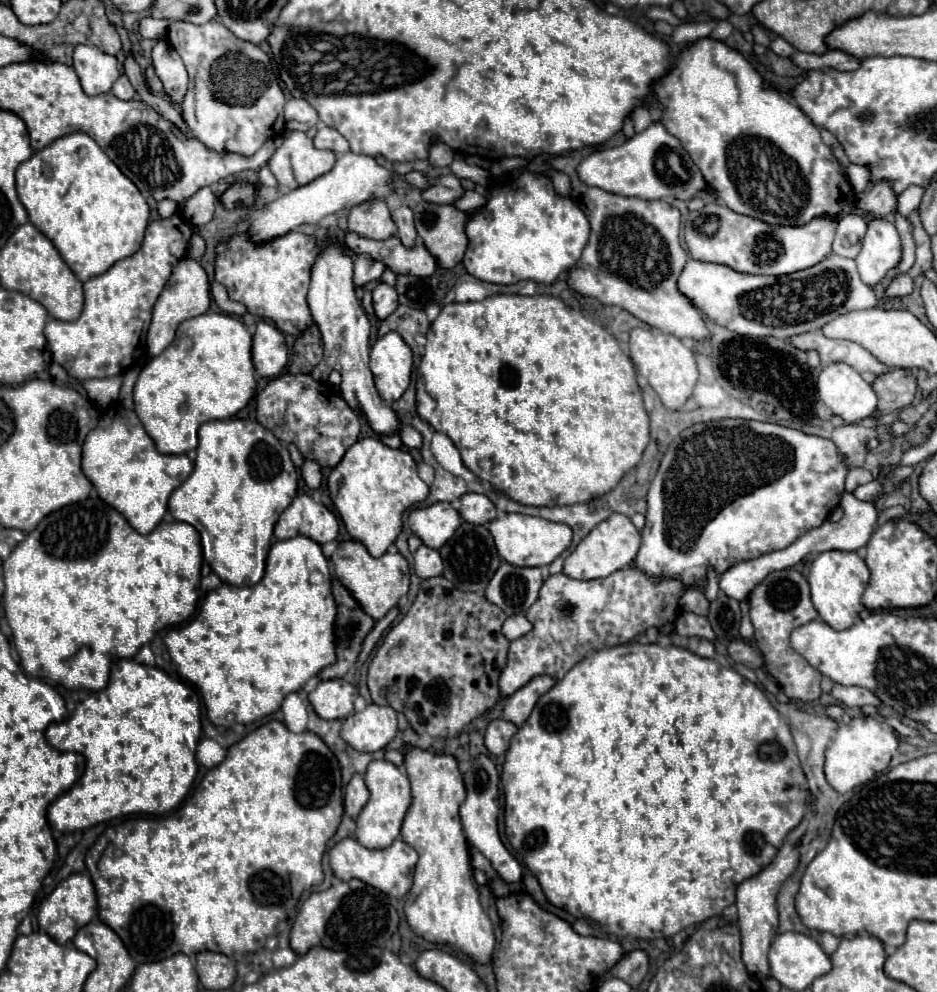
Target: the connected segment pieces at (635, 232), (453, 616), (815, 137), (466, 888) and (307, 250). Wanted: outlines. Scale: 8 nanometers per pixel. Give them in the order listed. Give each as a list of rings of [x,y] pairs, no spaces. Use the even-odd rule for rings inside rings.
[[[594,148],[558,156],[552,166],[566,172],[574,190],[582,190],[582,208],[592,226],[590,242],[582,252],[576,268],[570,270],[568,284],[584,296],[598,298],[602,304],[620,306],[634,314],[638,320],[654,326],[666,334],[704,342],[710,340],[710,330],[700,310],[678,290],[678,276],[688,260],[688,254],[680,246],[680,212],[678,208],[660,200],[626,198],[590,188],[578,180],[576,168],[582,158],[592,154]]]
[[[438,576],[438,578],[428,578],[422,582],[420,586],[420,592],[416,596],[416,600],[412,602],[410,610],[406,612],[406,616],[384,636],[384,642],[382,646],[376,650],[376,656],[372,658],[370,666],[368,666],[368,690],[370,690],[370,696],[372,696],[372,702],[374,704],[382,704],[382,706],[392,706],[396,712],[402,712],[408,720],[408,724],[414,728],[416,734],[430,734],[430,736],[438,736],[438,738],[456,738],[472,720],[476,720],[478,716],[482,716],[486,710],[490,710],[498,698],[500,698],[500,686],[498,686],[498,678],[500,678],[500,672],[502,668],[506,666],[506,654],[508,654],[508,646],[510,646],[510,640],[502,634],[502,622],[506,620],[506,614],[490,604],[484,594],[478,594],[478,592],[462,592],[462,590],[456,590],[444,576]]]
[[[712,38],[694,42],[682,52],[670,74],[656,84],[654,92],[662,108],[664,128],[682,142],[708,186],[716,190],[730,210],[770,226],[808,224],[818,216],[836,218],[846,208],[854,212],[856,198],[852,186],[830,148],[822,142],[820,130],[796,104],[784,100],[776,90],[766,90],[766,84],[750,62],[724,42]]]
[[[408,748],[404,768],[412,784],[412,806],[402,824],[402,840],[418,852],[414,884],[408,892],[404,914],[408,926],[424,940],[450,944],[476,964],[490,964],[494,956],[494,926],[484,912],[472,880],[472,866],[458,808],[466,798],[458,762],[448,754]]]
[[[244,232],[216,248],[216,282],[224,284],[230,300],[242,302],[250,314],[270,318],[284,334],[300,336],[312,322],[306,304],[310,270],[320,248],[312,236],[290,232],[268,244],[252,244]]]

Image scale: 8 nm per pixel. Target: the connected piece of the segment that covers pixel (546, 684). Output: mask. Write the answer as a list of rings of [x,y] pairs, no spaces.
[[[536,676],[526,686],[522,686],[518,692],[514,692],[512,696],[506,698],[504,718],[508,722],[514,722],[516,726],[524,724],[528,720],[534,704],[538,702],[538,698],[542,694],[546,694],[552,686],[554,686],[554,678],[550,678],[550,676]]]

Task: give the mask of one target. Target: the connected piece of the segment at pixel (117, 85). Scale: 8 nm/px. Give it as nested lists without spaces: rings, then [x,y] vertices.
[[[122,74],[122,76],[114,82],[114,96],[120,98],[120,100],[132,100],[134,94],[136,94],[136,92],[134,92],[132,84],[130,84],[128,78]]]

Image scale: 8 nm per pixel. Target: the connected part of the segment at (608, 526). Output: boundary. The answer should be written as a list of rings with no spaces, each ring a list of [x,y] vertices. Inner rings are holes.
[[[610,514],[566,558],[564,574],[576,580],[592,580],[592,578],[610,576],[612,572],[630,566],[630,562],[634,562],[638,554],[638,548],[640,548],[640,532],[634,528],[630,518],[622,514]]]

